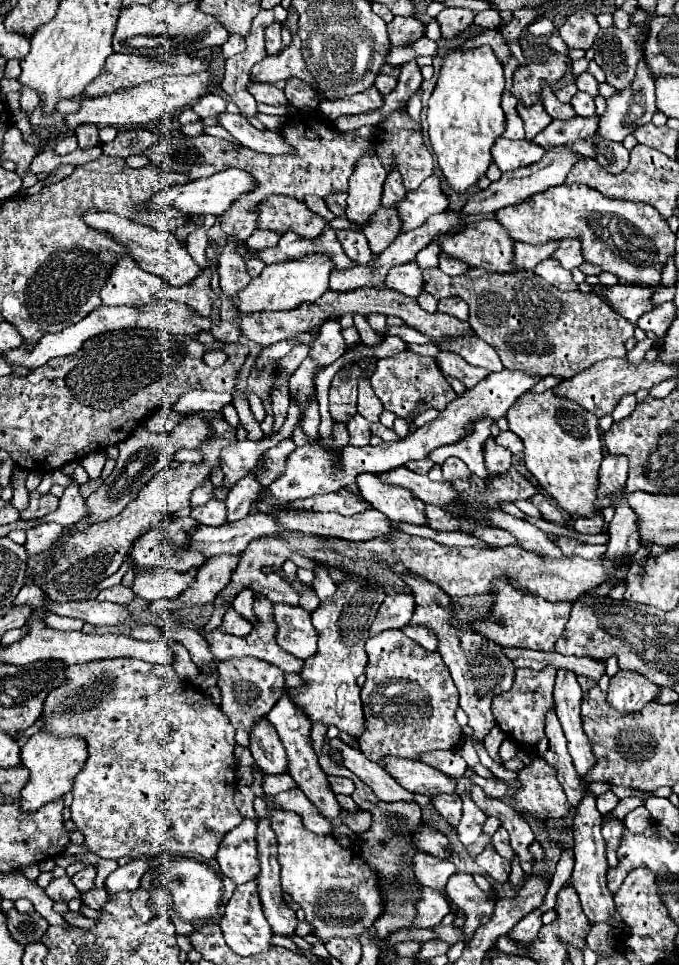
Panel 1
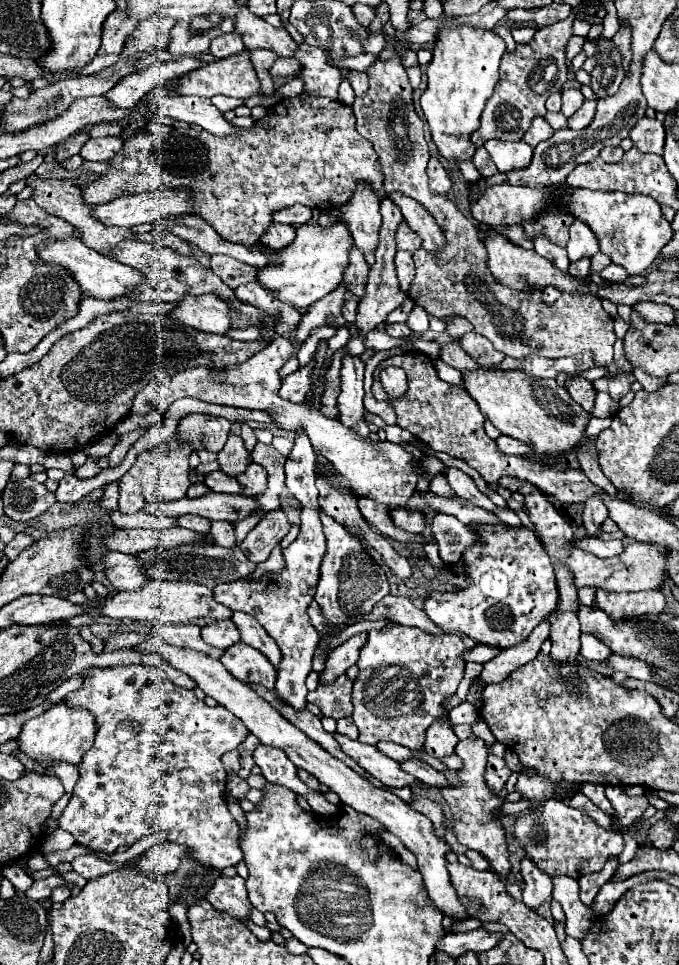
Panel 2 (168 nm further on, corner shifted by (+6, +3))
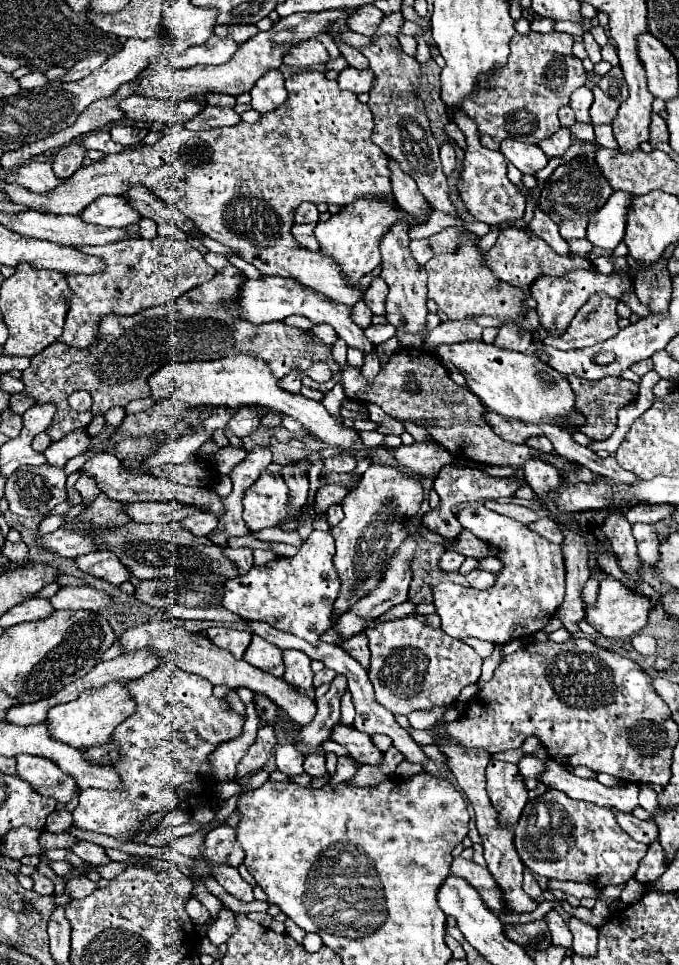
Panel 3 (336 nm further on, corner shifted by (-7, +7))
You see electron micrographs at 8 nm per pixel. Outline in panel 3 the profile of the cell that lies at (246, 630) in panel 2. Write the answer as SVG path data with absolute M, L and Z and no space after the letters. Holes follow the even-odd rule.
M283 651L285 661L285 675L283 679L293 685L295 689L311 689L313 687L313 671L309 667L309 657L301 651Z

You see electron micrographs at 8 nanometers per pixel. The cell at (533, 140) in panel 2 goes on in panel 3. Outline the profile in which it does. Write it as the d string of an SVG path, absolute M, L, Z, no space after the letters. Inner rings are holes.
M559 129L549 141L541 141L541 151L553 159L553 157L563 157L565 151L573 145L573 139L571 139L571 131L569 129Z

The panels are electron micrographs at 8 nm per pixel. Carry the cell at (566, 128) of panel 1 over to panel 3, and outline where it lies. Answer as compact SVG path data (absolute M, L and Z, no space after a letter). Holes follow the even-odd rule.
M593 87L593 95L595 95L595 101L591 105L591 121L593 125L611 125L615 115L617 115L617 109L619 109L619 103L609 99L605 93L601 93L599 87Z

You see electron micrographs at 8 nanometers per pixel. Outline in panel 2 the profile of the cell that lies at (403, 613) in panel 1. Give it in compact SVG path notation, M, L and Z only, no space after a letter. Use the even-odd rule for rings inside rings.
M362 631L362 633L356 633L354 637L350 637L348 641L344 641L340 647L336 647L326 661L326 669L320 677L320 681L322 683L334 681L340 673L346 673L346 669L358 661L360 649L364 647L366 641L368 641L368 631Z

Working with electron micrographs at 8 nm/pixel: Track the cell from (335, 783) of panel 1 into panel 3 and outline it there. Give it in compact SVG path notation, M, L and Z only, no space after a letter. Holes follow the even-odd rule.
M313 751L313 753L305 755L303 767L305 767L305 773L307 773L307 775L311 775L311 777L327 775L327 769L325 769L325 753Z

